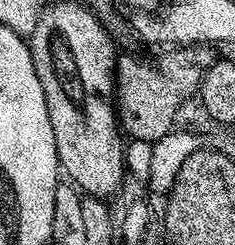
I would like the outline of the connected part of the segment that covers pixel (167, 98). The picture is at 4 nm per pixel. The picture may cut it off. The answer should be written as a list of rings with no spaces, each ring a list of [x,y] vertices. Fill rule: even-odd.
[[[179,45],[170,48],[157,65],[133,55],[120,54],[115,64],[116,110],[120,128],[131,139],[157,143],[175,125],[180,105],[197,92],[204,73],[215,61],[212,48]]]

